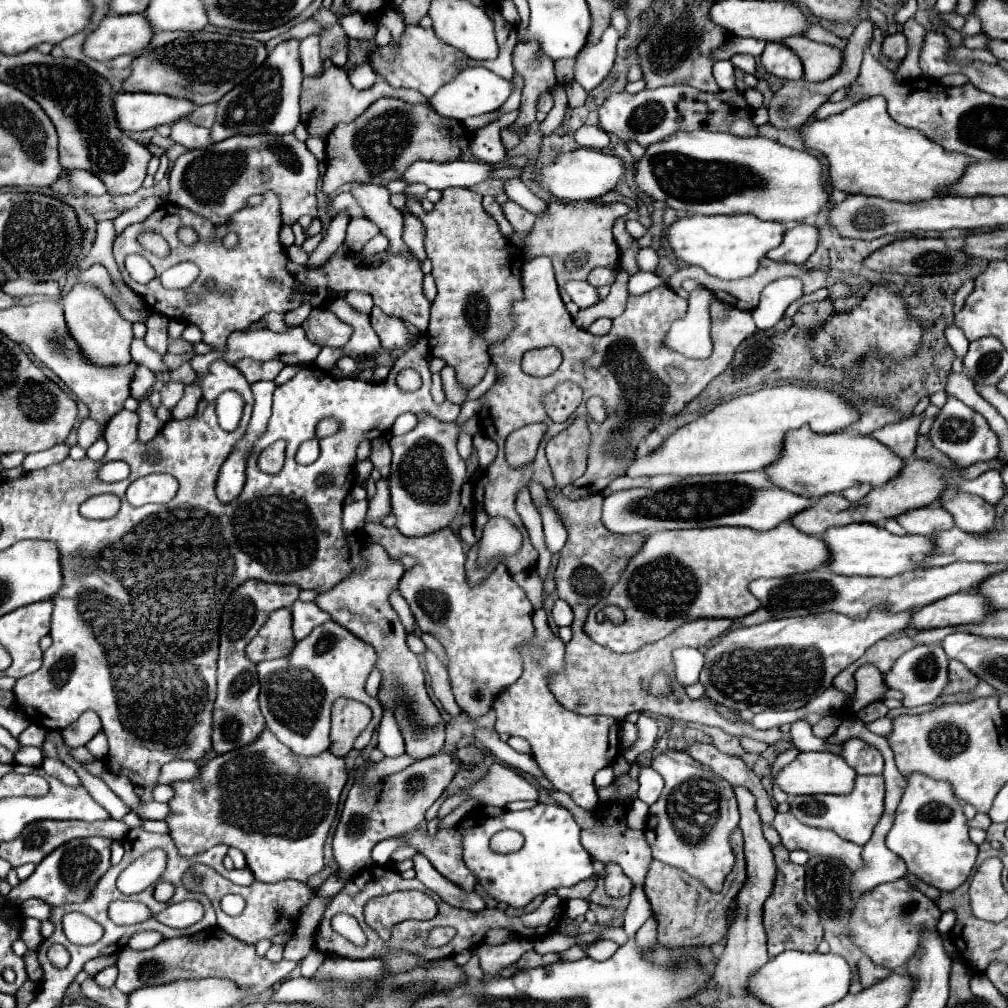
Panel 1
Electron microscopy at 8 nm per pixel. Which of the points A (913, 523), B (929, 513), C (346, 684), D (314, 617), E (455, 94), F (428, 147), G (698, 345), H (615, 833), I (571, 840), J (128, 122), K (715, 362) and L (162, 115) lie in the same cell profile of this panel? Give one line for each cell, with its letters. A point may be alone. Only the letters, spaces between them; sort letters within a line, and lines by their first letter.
A B
C
D
E
F
G
H
I
J L
K

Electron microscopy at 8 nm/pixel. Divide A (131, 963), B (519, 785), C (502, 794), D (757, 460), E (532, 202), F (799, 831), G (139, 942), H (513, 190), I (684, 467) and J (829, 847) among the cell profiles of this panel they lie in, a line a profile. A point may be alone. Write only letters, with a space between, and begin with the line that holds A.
A
B C
D I
E H
F J
G

